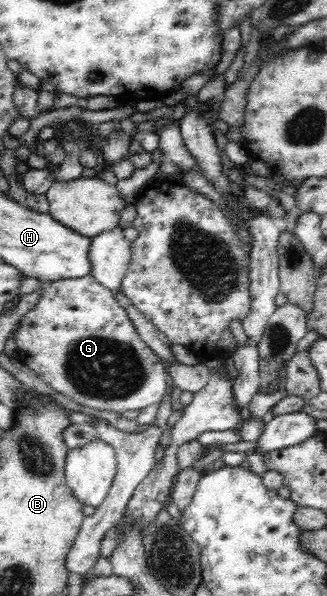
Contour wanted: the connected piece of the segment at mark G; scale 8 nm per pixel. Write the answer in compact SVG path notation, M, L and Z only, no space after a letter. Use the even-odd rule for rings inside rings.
M89 275L81 278L59 279L53 282L42 283L43 294L39 302L20 320L21 328L16 334L18 350L24 352L25 365L27 365L35 374L45 381L55 392L63 394L83 406L91 406L99 410L114 410L123 413L125 410L143 410L147 406L158 403L165 396L167 390L167 374L160 364L158 357L142 342L142 338L138 336L135 328L132 326L131 320L128 319L127 312L121 309L119 303L113 299L113 293L108 288L95 281L95 278Z

